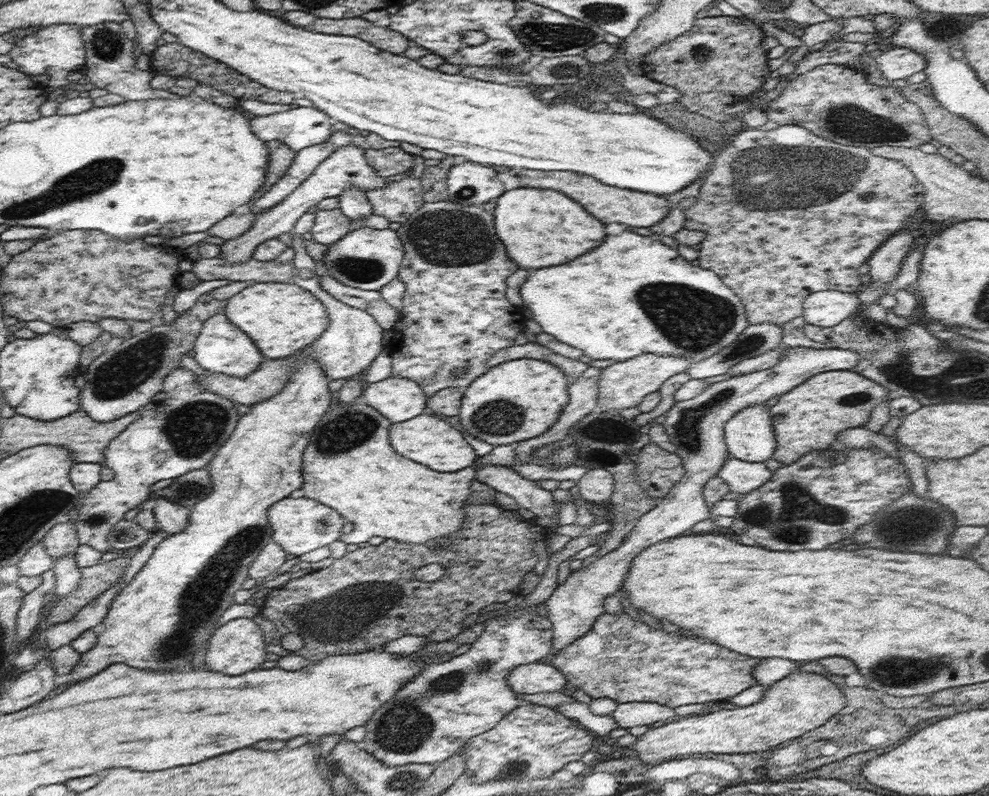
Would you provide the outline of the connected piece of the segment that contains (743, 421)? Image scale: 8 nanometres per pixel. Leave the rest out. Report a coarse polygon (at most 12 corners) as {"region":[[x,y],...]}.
{"region":[[770,404],[724,427],[730,457],[766,462],[776,450]]}

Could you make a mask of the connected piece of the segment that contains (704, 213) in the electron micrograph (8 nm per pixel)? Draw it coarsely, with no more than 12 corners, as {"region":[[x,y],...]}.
{"region":[[786,124],[715,148],[688,230],[749,324],[803,316],[921,208]]}

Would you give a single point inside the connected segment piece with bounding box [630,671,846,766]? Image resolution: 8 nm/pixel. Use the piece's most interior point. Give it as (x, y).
(800, 702)

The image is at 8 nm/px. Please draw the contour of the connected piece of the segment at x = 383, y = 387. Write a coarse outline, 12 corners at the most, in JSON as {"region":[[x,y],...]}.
{"region":[[390,377],[362,397],[394,424],[426,412],[417,382]]}

